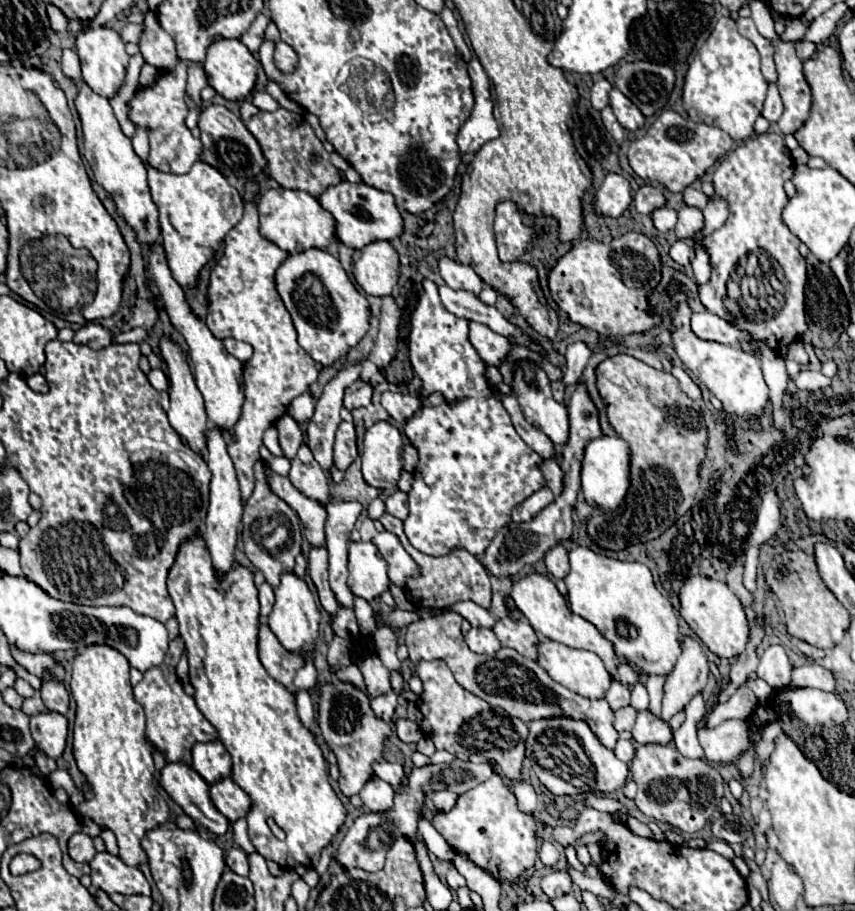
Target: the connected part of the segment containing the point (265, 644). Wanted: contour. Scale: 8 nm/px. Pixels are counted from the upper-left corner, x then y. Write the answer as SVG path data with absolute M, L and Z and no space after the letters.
M260 625L258 653L268 675L278 683L282 683L284 687L292 687L292 677L304 665L304 659L286 653L286 649L280 645L280 641L276 639L276 635L270 631L268 625Z

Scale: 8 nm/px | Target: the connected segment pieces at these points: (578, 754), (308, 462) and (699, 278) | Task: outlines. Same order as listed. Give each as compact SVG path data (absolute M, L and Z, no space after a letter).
M544 719L528 723L530 735L526 739L526 757L534 759L534 773L552 795L578 795L578 793L612 793L624 787L630 771L628 765L618 761L608 751L584 721L574 719Z
M306 443L300 445L298 455L292 459L292 469L288 473L292 485L302 491L306 497L318 501L318 503L326 503L330 497L330 489L328 489L328 481L326 475L322 471L322 467L318 465L318 461L312 457L312 451L308 449Z
M698 243L694 245L694 251L696 251L696 259L692 261L692 271L694 271L696 283L698 285L706 285L710 281L710 261L708 261L708 253Z

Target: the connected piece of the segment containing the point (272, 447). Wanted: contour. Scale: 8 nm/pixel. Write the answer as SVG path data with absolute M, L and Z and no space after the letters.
M270 427L266 433L264 433L264 445L268 447L268 451L274 455L274 457L282 457L282 449L278 445L278 431L274 427Z

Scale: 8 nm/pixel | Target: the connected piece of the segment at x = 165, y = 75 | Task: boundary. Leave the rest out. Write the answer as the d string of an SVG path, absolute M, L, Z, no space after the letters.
M178 61L174 69L160 71L154 85L140 87L128 103L128 119L136 127L144 129L150 139L150 155L146 159L148 165L164 173L188 173L188 169L202 157L200 139L196 139L184 123L188 115L188 105L184 99L186 97L186 69L188 69L186 63Z

